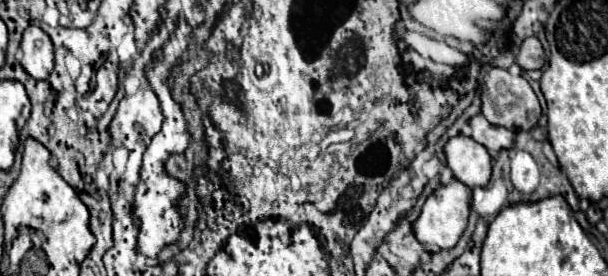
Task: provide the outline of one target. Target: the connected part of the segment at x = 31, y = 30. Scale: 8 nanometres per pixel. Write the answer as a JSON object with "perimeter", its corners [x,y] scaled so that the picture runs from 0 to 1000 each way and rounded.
{"perimeter":[[[48,94],[38,116],[38,254],[58,290],[77,290],[87,254],[87,159],[84,138],[61,94]]]}

